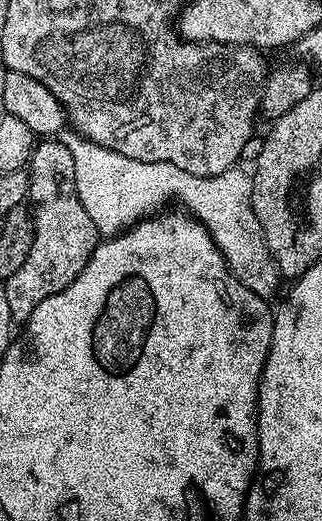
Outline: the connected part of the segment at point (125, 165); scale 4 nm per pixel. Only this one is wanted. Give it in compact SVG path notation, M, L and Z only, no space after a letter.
M76 131L62 132L59 140L71 151L71 159L75 159L79 203L91 215L91 223L95 223L102 238L116 237L129 226L164 210L165 201L182 201L186 205L182 206L205 224L237 281L260 297L273 299L276 295L283 278L253 210L253 183L248 172L234 167L223 171L223 175L196 177L183 171L183 167L175 167L175 163L127 159L127 155L96 145Z

